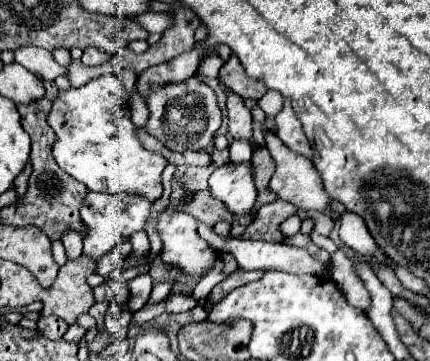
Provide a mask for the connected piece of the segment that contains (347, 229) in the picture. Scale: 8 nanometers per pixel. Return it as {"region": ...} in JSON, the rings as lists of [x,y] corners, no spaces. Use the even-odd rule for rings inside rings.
{"region":[[[345,211],[339,221],[341,221],[339,237],[347,247],[351,247],[361,255],[373,255],[379,263],[385,263],[385,253],[381,253],[381,249],[373,245],[373,237],[369,237],[369,231],[365,229],[365,223],[361,217]]]}

